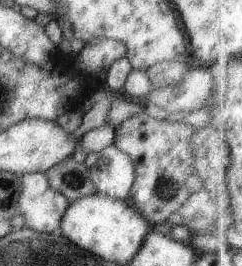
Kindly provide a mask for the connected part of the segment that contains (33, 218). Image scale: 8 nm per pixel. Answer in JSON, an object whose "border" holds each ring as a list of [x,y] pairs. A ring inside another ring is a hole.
{"border":[[[43,172],[20,176],[23,185],[19,200],[25,227],[45,234],[61,234],[61,221],[70,201],[55,191]]]}

